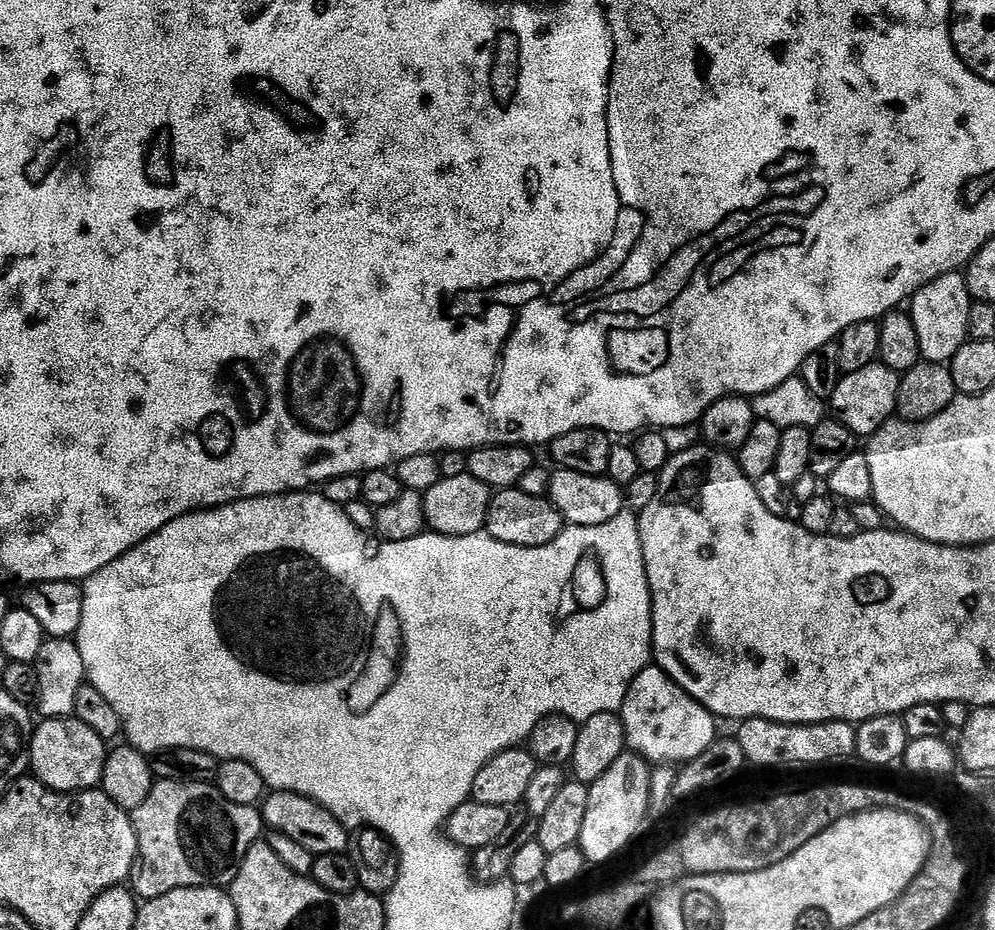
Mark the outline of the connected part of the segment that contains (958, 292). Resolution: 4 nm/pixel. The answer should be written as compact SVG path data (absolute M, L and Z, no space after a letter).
M959 271L947 272L937 280L931 280L924 287L919 288L910 298L910 315L912 326L918 336L918 346L920 355L929 365L944 366L955 358L958 350L969 339L970 313L968 314L968 304L970 297L968 294L968 285L965 277Z

